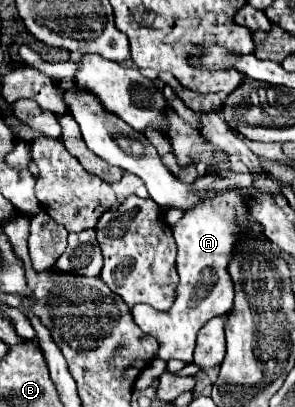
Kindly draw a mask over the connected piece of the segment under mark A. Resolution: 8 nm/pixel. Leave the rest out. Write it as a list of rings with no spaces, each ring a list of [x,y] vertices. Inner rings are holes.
[[[71,89],[67,91],[65,101],[69,105],[69,113],[81,127],[87,147],[95,155],[105,159],[109,165],[117,165],[123,171],[139,175],[149,191],[149,197],[159,207],[175,207],[183,211],[181,221],[173,227],[173,237],[177,243],[177,273],[181,277],[173,307],[161,313],[153,307],[135,305],[131,313],[135,323],[147,335],[153,335],[159,341],[159,359],[181,359],[185,363],[191,363],[197,331],[209,319],[229,313],[233,309],[235,291],[233,279],[229,277],[229,261],[233,261],[241,237],[263,237],[261,225],[249,219],[249,205],[253,203],[253,199],[241,189],[219,191],[215,195],[199,197],[193,189],[195,183],[187,183],[173,175],[163,165],[157,149],[149,143],[149,139],[143,133],[129,129],[129,125],[125,125],[125,121],[121,121],[113,113],[107,113],[93,95]]]

